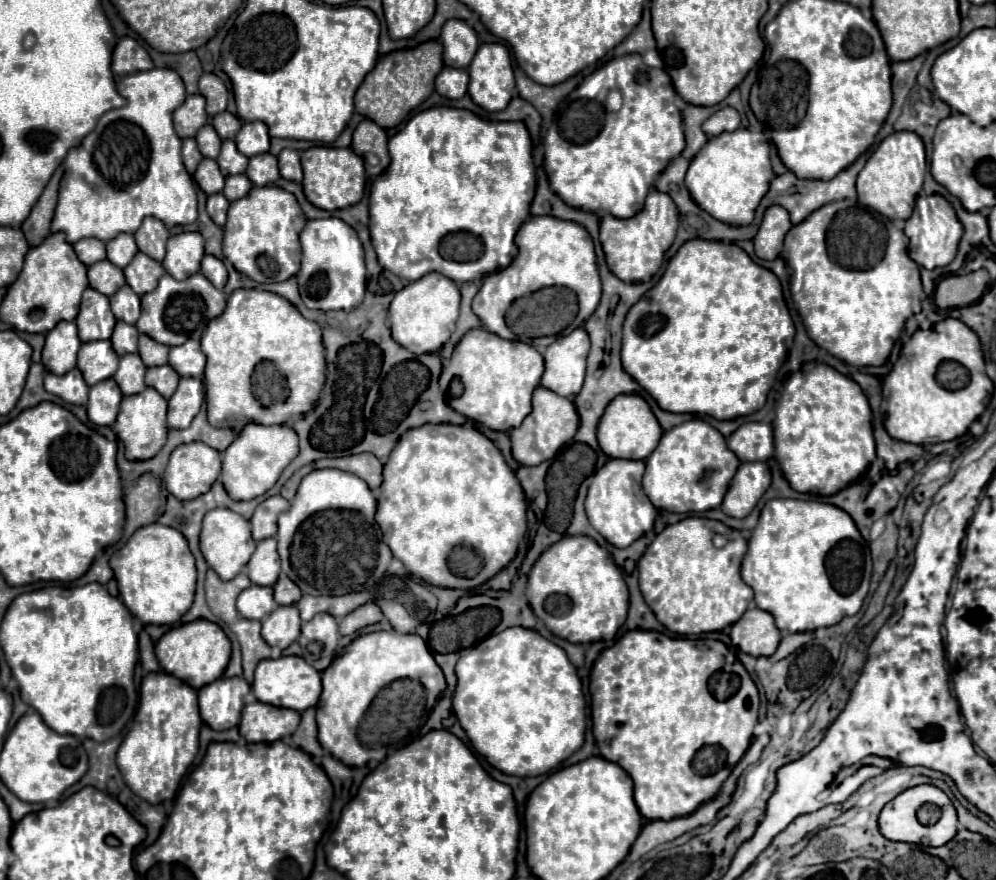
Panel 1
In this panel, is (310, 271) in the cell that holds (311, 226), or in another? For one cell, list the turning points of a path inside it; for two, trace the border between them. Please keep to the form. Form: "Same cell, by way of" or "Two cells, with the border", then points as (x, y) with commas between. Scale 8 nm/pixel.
Same cell, by way of (311, 249)

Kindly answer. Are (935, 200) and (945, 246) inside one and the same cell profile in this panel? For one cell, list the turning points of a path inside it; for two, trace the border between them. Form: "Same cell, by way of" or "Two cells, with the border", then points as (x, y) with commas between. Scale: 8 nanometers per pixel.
Same cell, by way of (939, 225), (944, 245)

